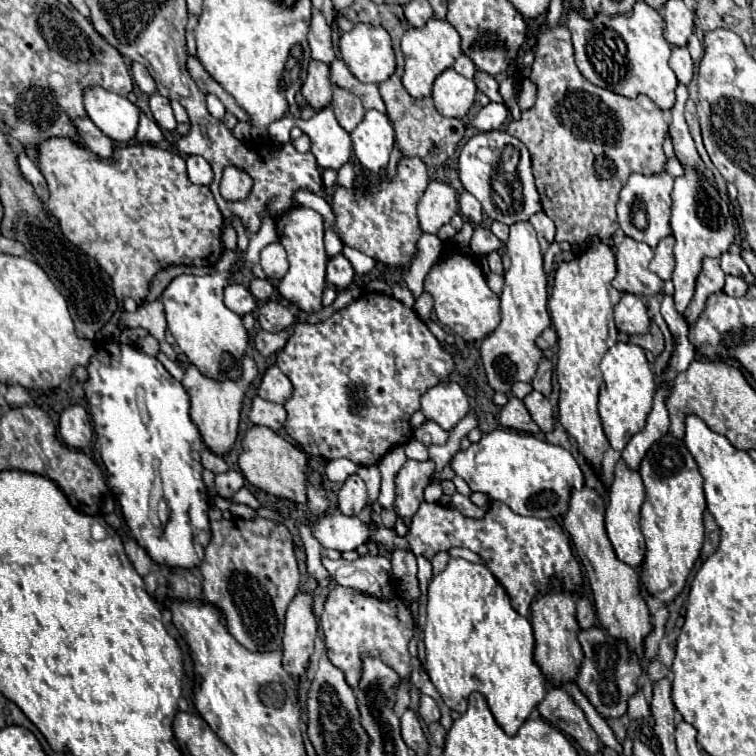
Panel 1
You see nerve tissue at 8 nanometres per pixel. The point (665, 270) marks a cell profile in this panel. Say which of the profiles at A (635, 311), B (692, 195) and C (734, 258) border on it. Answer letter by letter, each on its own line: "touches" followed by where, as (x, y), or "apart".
A: apart
B: touches (674, 255)
C: apart

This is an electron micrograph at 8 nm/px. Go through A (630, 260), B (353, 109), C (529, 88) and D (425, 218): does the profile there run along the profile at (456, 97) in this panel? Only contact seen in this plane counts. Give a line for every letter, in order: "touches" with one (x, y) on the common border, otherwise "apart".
A: apart
B: apart
C: apart
D: apart

